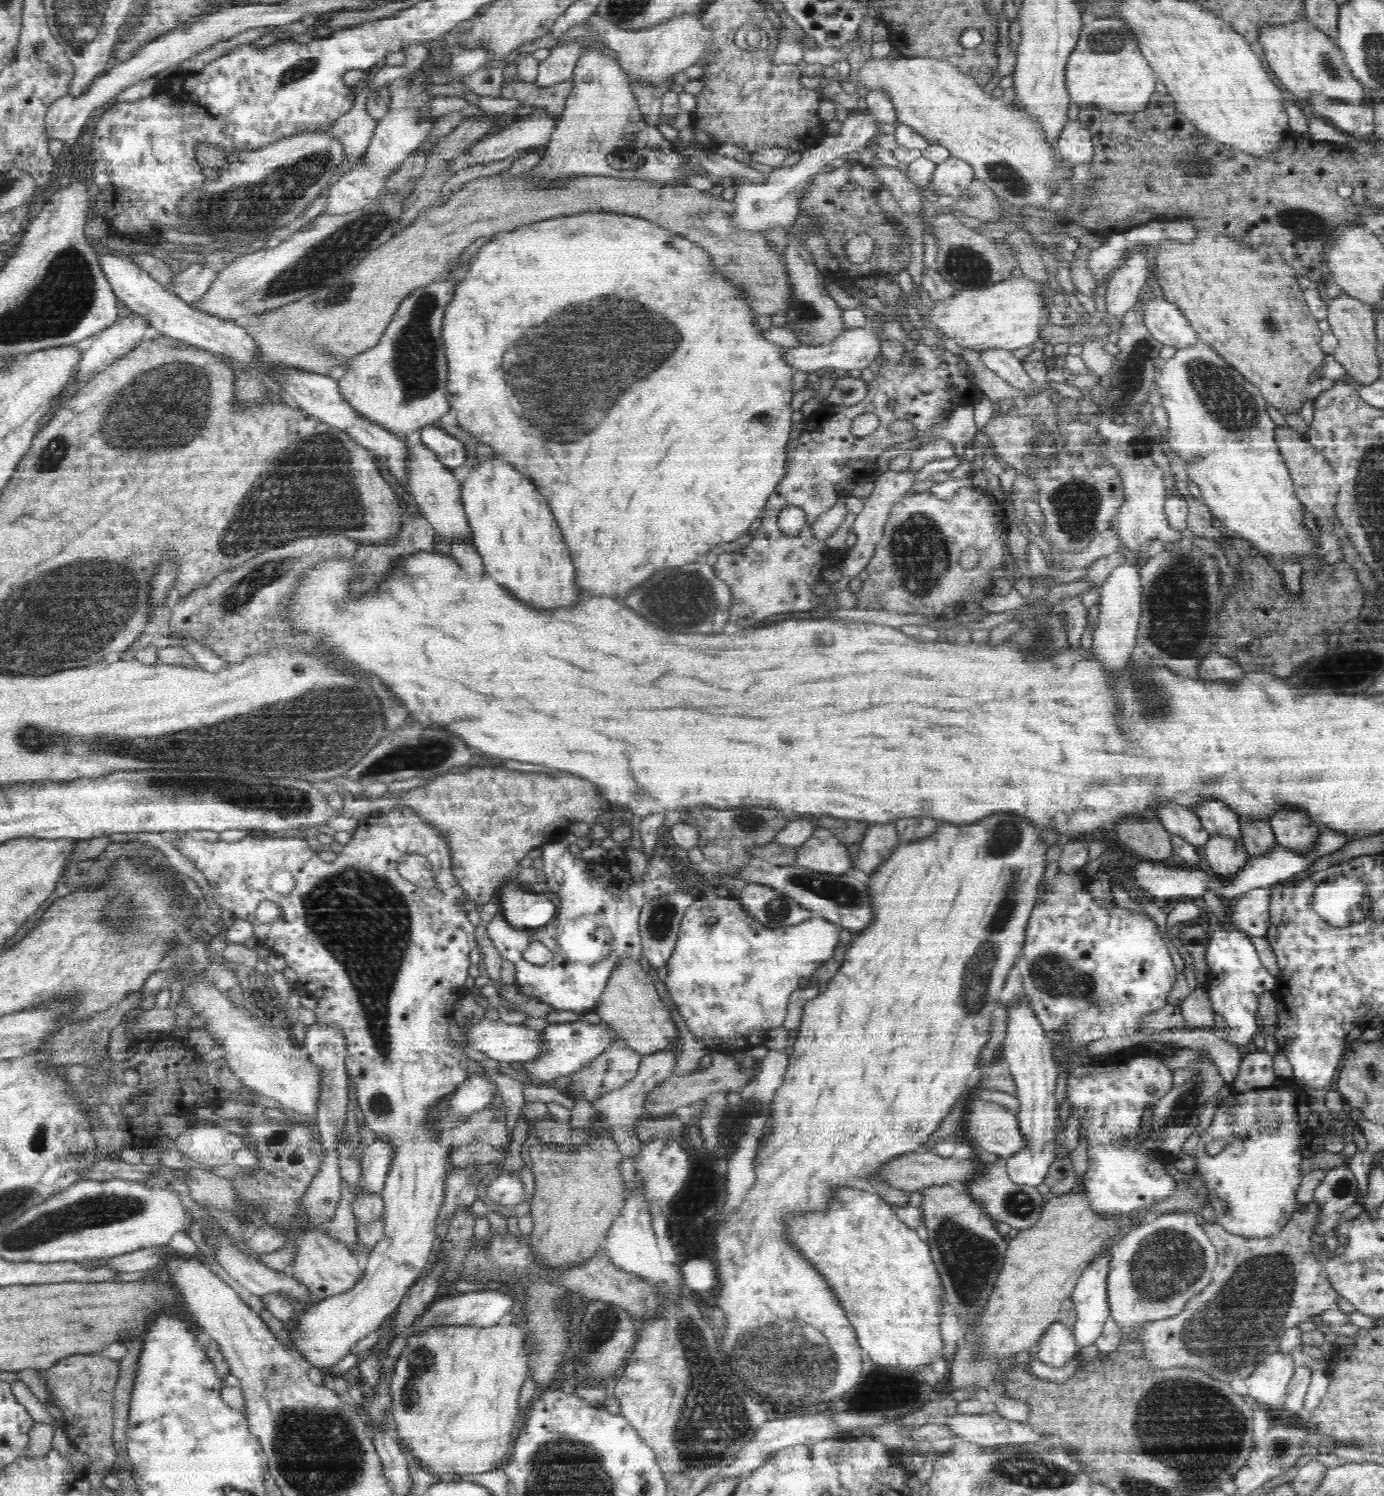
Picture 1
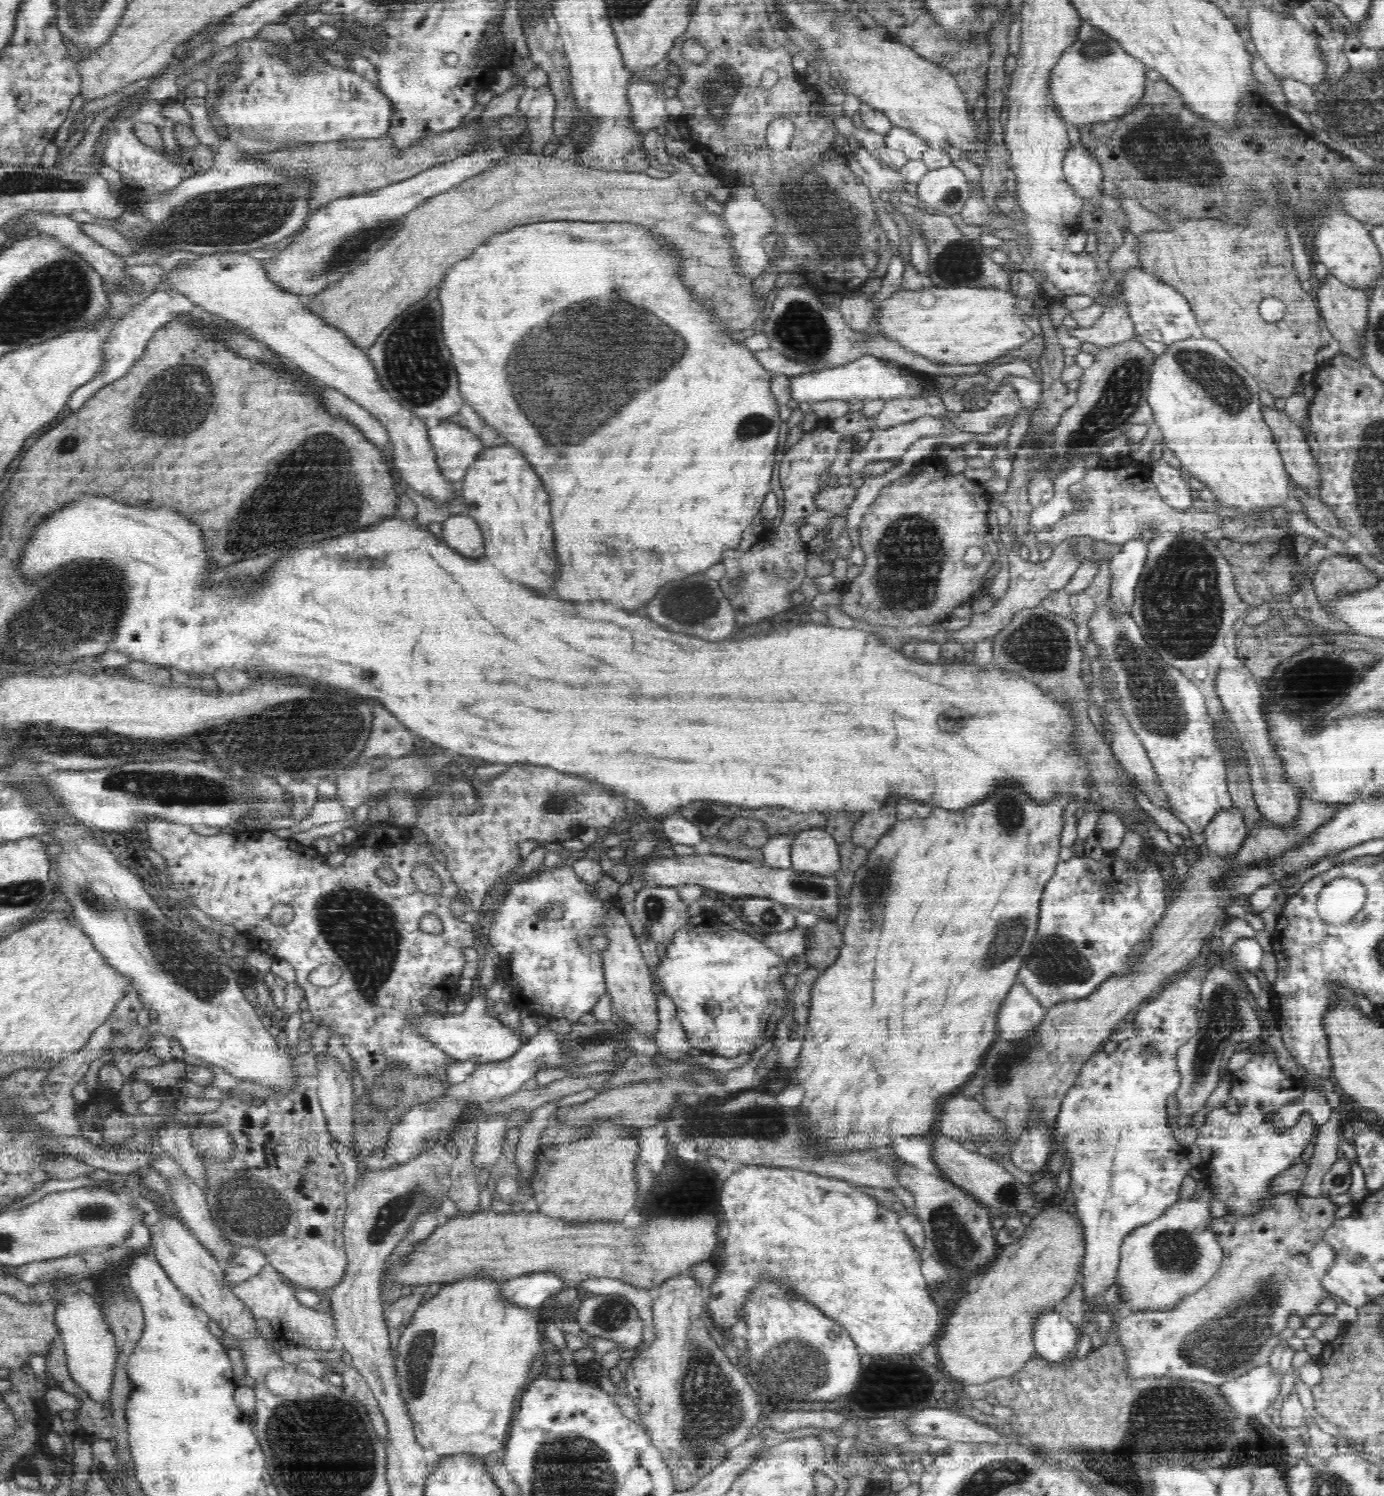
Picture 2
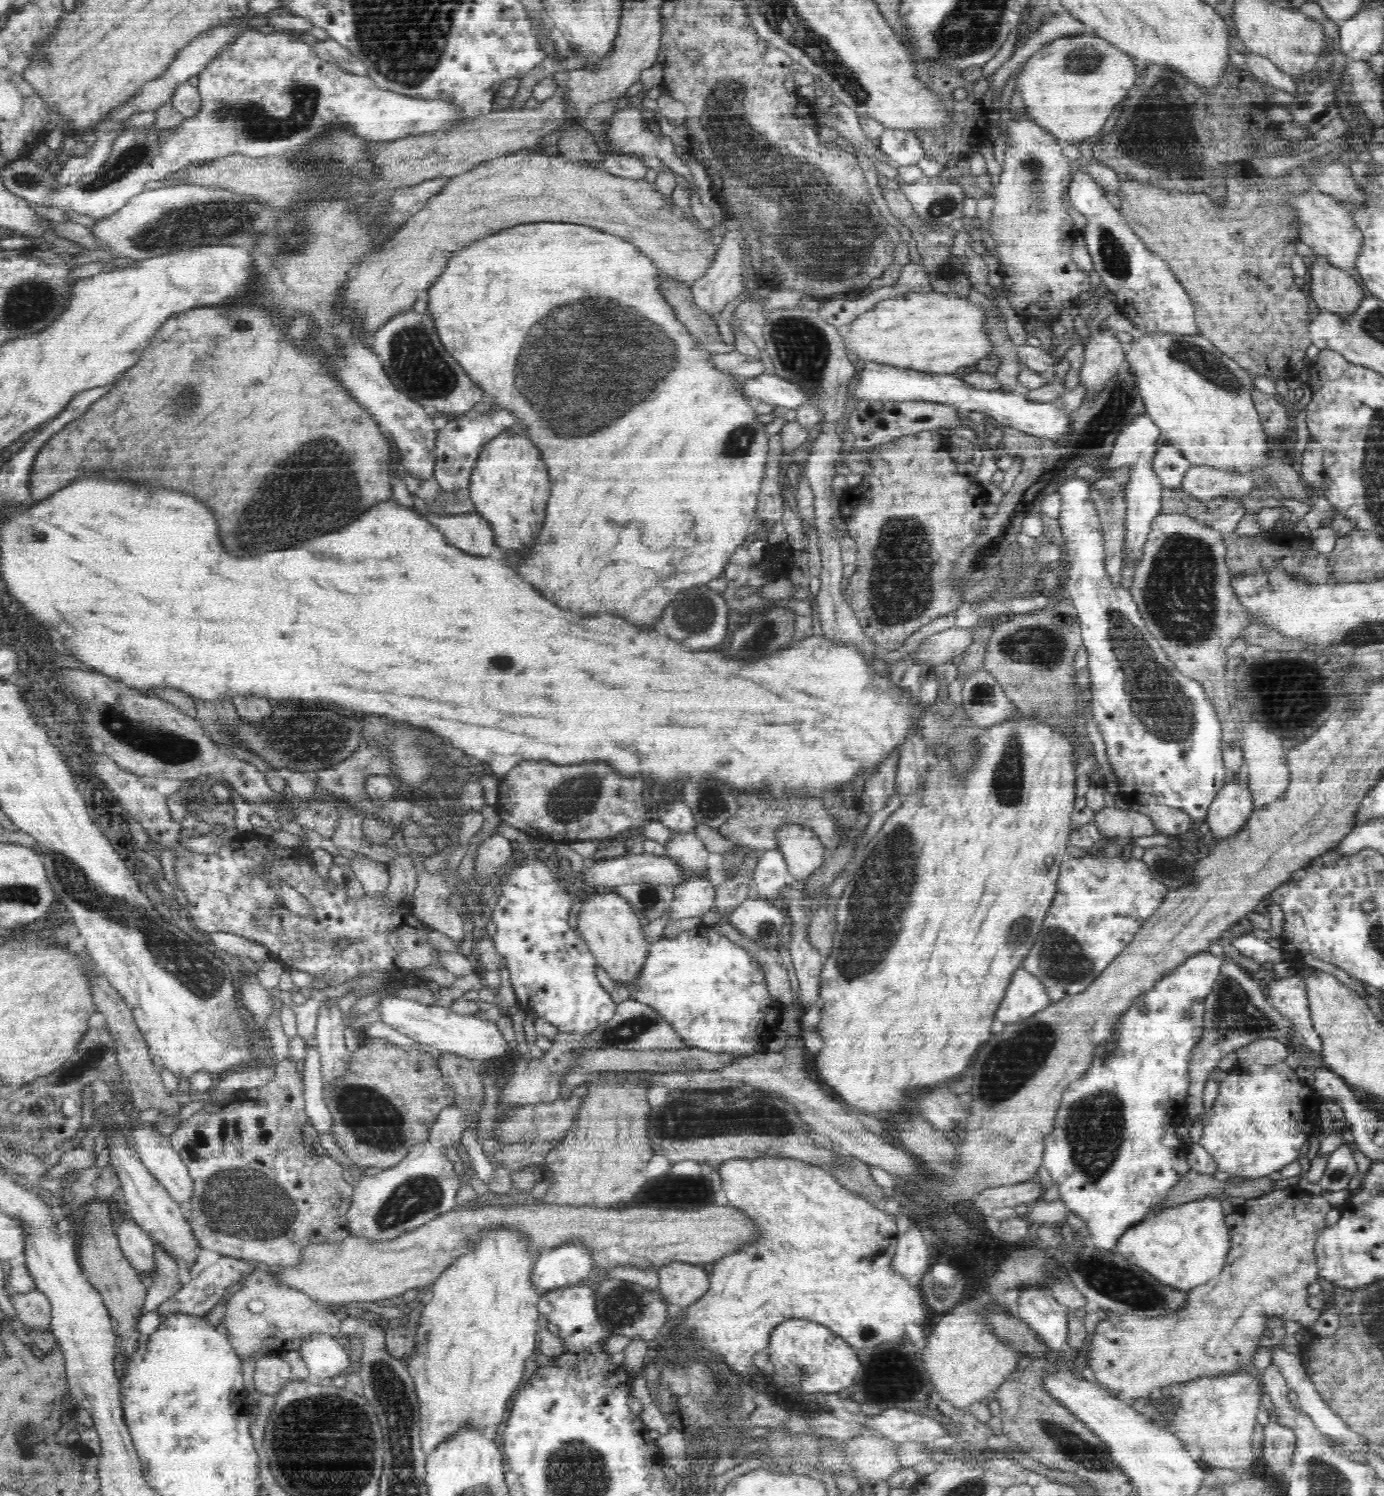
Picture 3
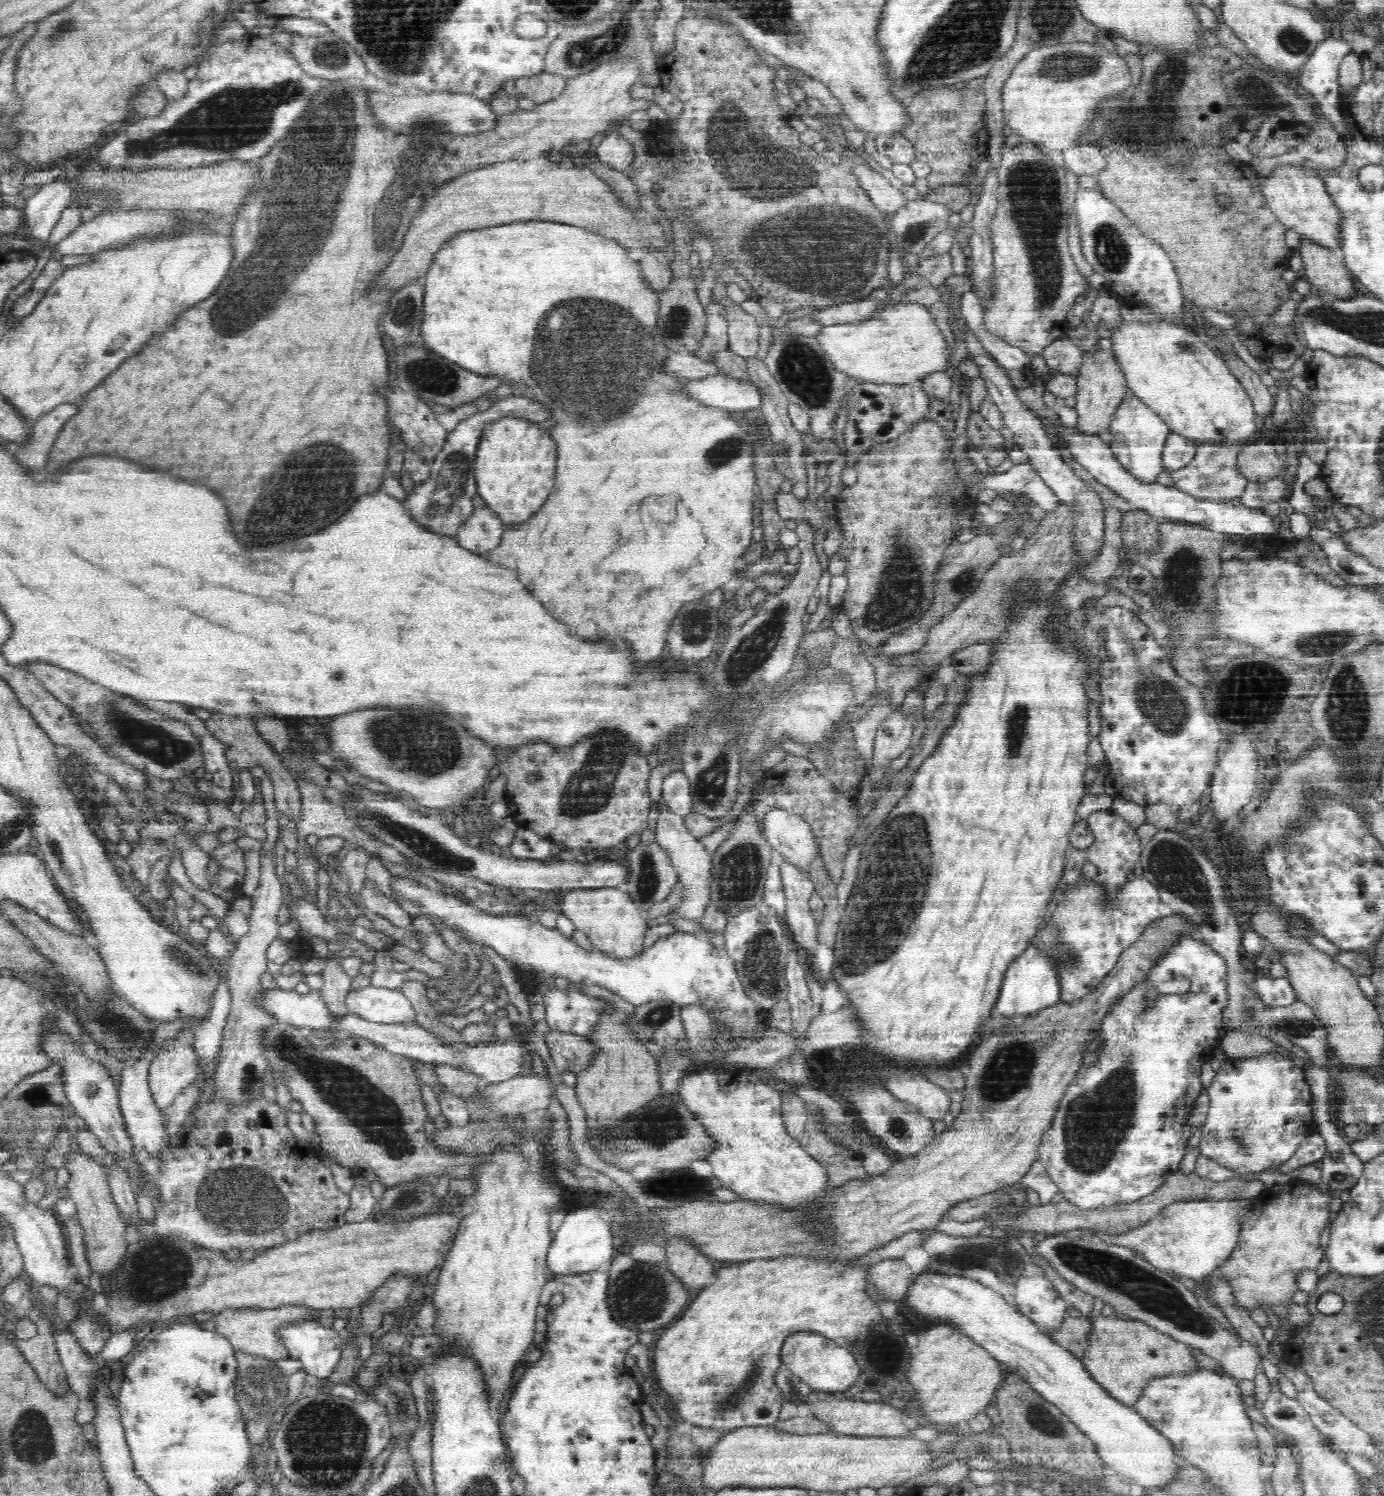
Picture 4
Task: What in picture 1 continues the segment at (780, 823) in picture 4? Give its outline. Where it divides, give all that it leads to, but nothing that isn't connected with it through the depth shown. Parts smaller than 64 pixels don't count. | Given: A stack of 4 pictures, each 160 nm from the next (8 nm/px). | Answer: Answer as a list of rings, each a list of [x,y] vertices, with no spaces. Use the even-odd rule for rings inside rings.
[[[817,827],[812,836],[799,845],[797,864],[823,873],[846,875],[853,872],[848,847],[824,827]]]

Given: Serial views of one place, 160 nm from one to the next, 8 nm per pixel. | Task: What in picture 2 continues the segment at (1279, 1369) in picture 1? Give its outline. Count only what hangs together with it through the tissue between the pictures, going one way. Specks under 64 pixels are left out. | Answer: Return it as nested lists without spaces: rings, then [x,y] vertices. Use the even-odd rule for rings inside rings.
[[[1266,1362],[1222,1385],[1221,1390],[1235,1410],[1254,1419],[1260,1412],[1270,1412],[1274,1402],[1280,1398],[1282,1378],[1282,1371],[1275,1370],[1270,1362]]]

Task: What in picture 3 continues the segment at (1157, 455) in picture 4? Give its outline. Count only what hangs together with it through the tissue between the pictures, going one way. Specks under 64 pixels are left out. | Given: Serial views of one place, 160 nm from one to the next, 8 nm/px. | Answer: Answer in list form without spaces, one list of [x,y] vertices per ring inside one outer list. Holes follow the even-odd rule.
[[[1144,415],[1138,417],[1136,421],[1130,423],[1116,439],[1115,447],[1112,449],[1110,456],[1104,462],[1105,467],[1109,470],[1120,468],[1122,464],[1131,464],[1129,479],[1125,484],[1125,499],[1127,504],[1126,516],[1126,536],[1123,550],[1122,563],[1128,568],[1138,566],[1144,552],[1146,552],[1146,544],[1148,536],[1151,532],[1153,521],[1161,514],[1161,492],[1162,485],[1160,481],[1152,473],[1152,457],[1157,449],[1155,443],[1159,437],[1160,429],[1153,423],[1153,420]]]

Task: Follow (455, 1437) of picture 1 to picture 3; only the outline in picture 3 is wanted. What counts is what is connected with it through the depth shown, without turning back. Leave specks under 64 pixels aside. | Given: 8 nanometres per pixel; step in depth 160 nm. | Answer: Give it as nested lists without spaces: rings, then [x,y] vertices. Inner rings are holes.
[[[488,1233],[475,1252],[460,1257],[432,1284],[432,1299],[422,1308],[412,1354],[403,1359],[416,1393],[421,1418],[420,1438],[427,1455],[460,1433],[483,1433],[488,1428],[498,1430],[504,1422],[504,1416],[508,1414],[506,1404],[521,1386],[525,1360],[539,1352],[536,1349],[540,1318],[537,1304],[541,1296],[529,1280],[535,1259],[524,1253],[520,1241],[512,1233]]]

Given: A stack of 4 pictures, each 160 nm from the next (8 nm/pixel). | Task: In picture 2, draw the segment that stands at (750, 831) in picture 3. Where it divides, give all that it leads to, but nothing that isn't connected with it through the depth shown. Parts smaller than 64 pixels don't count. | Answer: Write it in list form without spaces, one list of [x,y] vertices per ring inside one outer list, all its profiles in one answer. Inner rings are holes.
[[[764,806],[756,809],[743,809],[743,814],[752,818],[762,818],[770,826],[771,835],[788,834],[808,829],[822,829],[827,818],[819,812],[792,812],[782,807]]]

